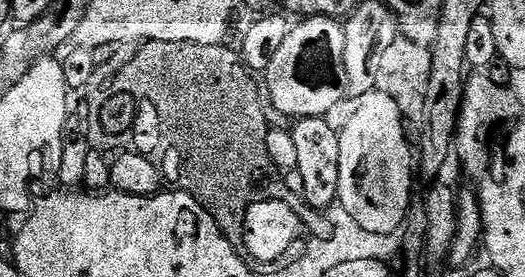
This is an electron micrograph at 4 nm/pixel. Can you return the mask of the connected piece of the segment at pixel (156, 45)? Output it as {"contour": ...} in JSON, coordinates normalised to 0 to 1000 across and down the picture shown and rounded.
{"contour":[[[288,141],[270,152],[250,231],[253,282],[242,303],[242,325],[259,350],[286,350],[307,422],[309,480],[299,531],[309,545],[303,588],[312,657],[324,679],[371,711],[381,747],[402,773],[448,899],[450,921],[472,939],[476,924],[465,841],[474,747],[480,733],[510,718],[549,722],[552,704],[543,679],[537,625],[509,545],[516,440],[505,419],[509,372],[499,318],[490,318],[482,289],[488,285],[484,260],[467,238],[467,217],[457,195],[446,173],[442,184],[429,166],[427,152],[373,155],[341,141]]]}

